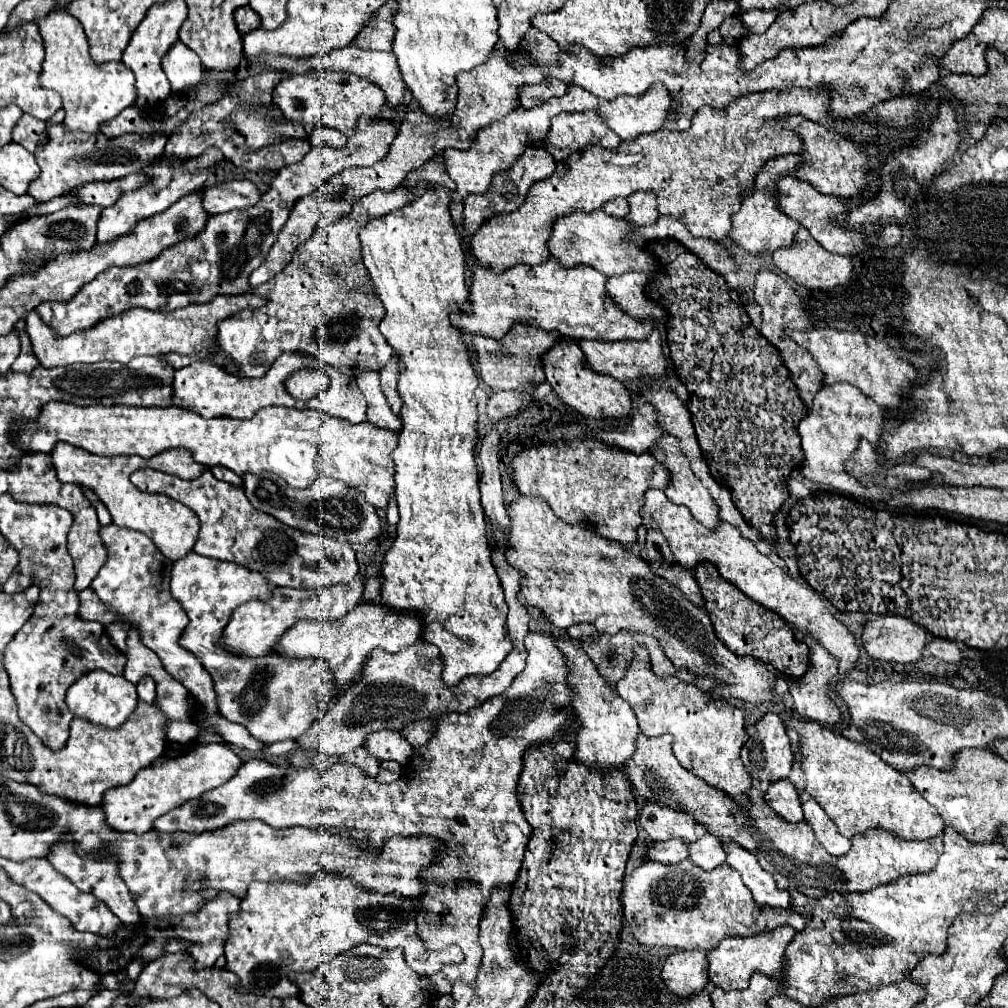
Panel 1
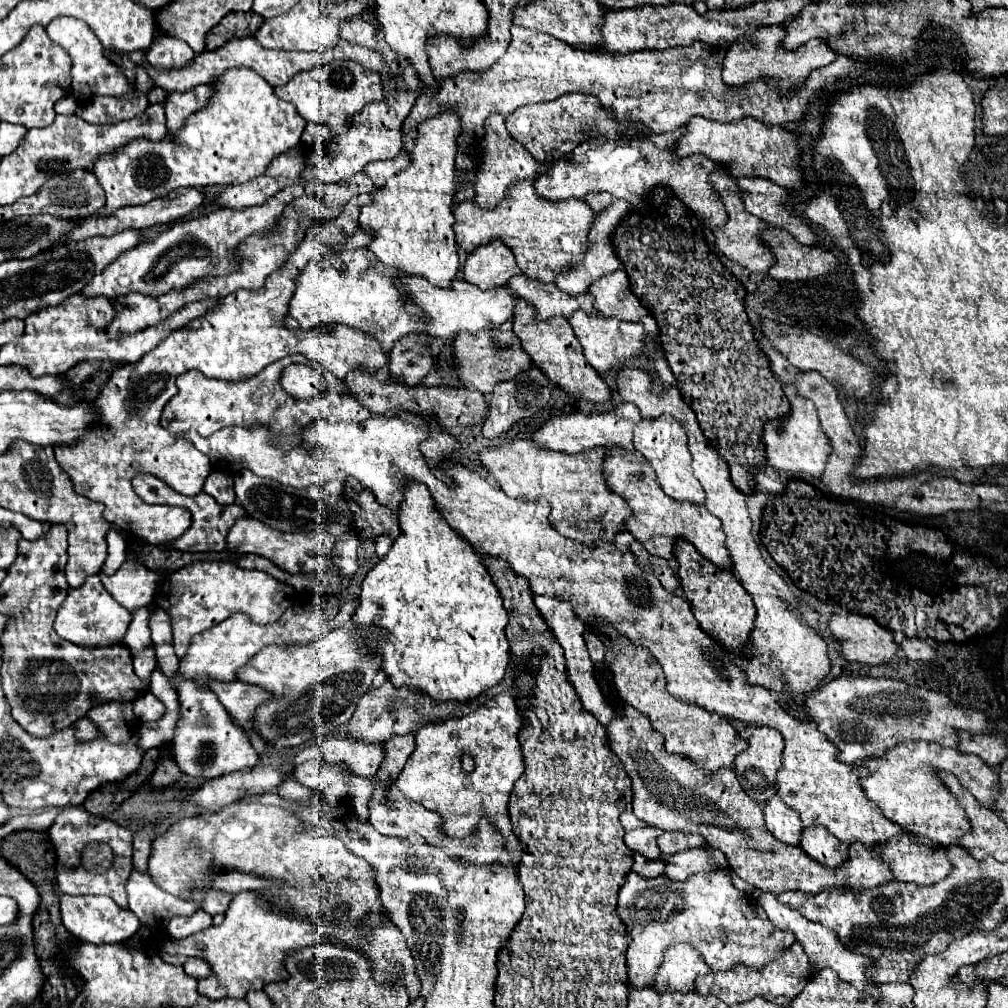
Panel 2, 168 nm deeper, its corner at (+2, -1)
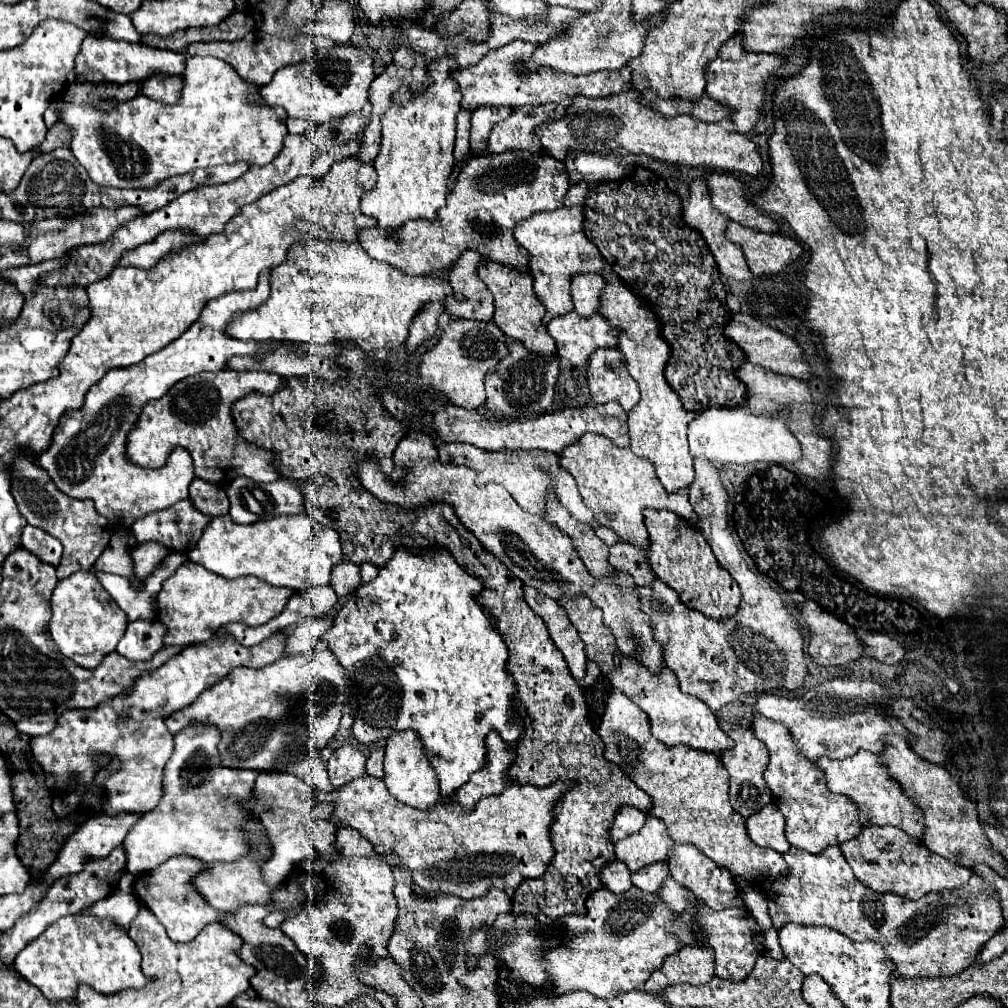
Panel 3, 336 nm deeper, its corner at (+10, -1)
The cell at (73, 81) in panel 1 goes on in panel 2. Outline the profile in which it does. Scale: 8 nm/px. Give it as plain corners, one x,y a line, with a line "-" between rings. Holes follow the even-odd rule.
56,18
46,26
46,34
50,36
50,40
54,40
56,44
60,44
70,60
70,96
74,96
78,106
88,104
88,100
92,100
92,96
126,96
130,90
134,90
134,84
124,76
124,70
114,64
110,58
104,56
104,48
100,44
100,40
94,36
94,32
88,28
88,24
80,22
80,20
66,20
66,18

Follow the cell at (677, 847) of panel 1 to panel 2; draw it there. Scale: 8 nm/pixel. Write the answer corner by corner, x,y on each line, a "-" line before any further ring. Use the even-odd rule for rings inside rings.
634,854
634,866
632,866
638,874
646,876
646,878
656,878
664,872
664,860
644,860
644,856

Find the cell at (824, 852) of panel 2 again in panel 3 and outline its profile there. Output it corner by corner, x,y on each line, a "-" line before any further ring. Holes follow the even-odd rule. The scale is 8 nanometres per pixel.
838,846
826,848
820,854
790,848
782,856
786,870
772,882
768,892
768,914
772,926
776,930
788,922
828,926
854,942
876,940
896,964
894,976
954,976
968,968
980,946
1004,926
996,892
976,874
960,890
940,894
932,892
914,902
902,900
896,894
872,892
868,886
860,884

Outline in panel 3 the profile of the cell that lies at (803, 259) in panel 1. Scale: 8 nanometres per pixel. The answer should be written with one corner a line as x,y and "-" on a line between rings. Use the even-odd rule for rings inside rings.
728,222
726,238
742,248
750,272
754,276
782,272
788,264
798,260
802,254
802,246
790,236
778,232
770,232
770,234
756,232
736,222

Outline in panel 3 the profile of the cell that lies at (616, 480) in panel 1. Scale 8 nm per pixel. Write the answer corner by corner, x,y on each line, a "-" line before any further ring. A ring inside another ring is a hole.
438,444
436,446
440,462
446,464
462,464
468,466
472,470
476,470
478,474
478,484
488,484
488,482
496,482
502,484
512,498
528,512
536,514
536,516
544,516
544,500
548,490
552,490
558,500
568,508
568,512
584,524
596,526
596,520
592,516
592,512
582,504
582,498
578,494
578,486
572,478
570,472
566,472
564,468
560,468
558,464
558,454
554,452
542,452
542,450
500,450
500,452
486,452
480,450
472,444

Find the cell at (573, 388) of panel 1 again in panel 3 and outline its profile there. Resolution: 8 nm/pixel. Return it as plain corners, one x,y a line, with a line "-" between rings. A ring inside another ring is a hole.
488,260
488,264
480,262
478,278
486,284
486,288
494,296
494,306
496,306
494,324
506,336
522,342
532,352
538,352
538,354
544,354
544,356
550,356
552,352
556,354
556,342
552,340
552,336
548,336
548,330
542,324
546,308
540,304
538,296
536,296
536,292
532,288
534,280
532,280
530,270
520,272
518,268
512,268
512,266
506,266
506,264
496,264
496,262

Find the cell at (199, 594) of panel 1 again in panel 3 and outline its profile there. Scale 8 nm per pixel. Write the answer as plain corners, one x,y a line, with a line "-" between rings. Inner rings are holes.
184,562
168,580
164,580
158,594
158,614
156,618
166,624
168,634
166,644
190,644
210,640
216,628
228,622
244,622
248,626
260,626
278,616
288,598
294,594
290,588
276,588
264,584
256,576
240,576
228,580
206,570
200,564

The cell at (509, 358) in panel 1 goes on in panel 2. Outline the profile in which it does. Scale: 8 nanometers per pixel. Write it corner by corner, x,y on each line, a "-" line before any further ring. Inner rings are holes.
508,320
502,326
492,328
492,330
482,330
476,334
460,332
456,336
456,340
454,340
454,356
458,358
456,372
464,380
466,386
476,388
478,392
488,396
488,394
492,394
492,390
498,382
512,380
516,374
520,374
532,366
530,356
524,352
524,348
520,346
520,338
512,330
512,324
514,322

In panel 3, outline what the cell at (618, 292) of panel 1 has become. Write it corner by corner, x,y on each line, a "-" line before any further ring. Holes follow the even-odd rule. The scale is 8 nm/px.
574,274
570,286
574,312
578,312
584,318
596,314
600,290
604,288
604,284
606,282
600,274

